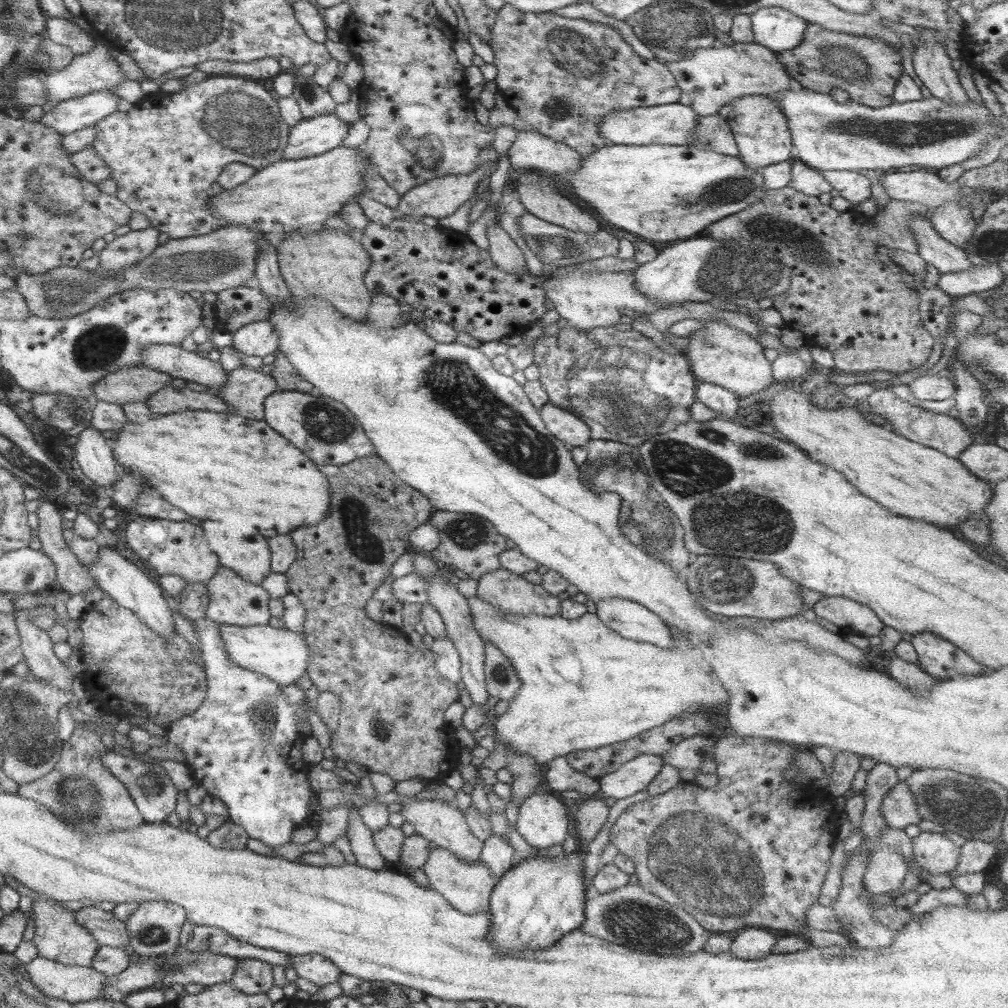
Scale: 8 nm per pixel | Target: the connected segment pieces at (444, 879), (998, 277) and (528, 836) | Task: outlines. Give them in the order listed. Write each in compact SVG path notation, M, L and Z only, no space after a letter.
M436 847L429 852L423 869L430 888L439 892L456 910L467 915L483 913L490 916L489 898L496 882L491 870L481 860L469 863L457 859L448 849Z
M998 263L973 266L968 272L942 273L937 286L954 300L970 293L984 292L1003 284L1004 273Z
M534 793L526 798L524 802L521 802L516 829L530 846L545 851L554 844L562 844L569 836L568 824L570 824L570 820L566 814L566 808L558 798L548 793Z

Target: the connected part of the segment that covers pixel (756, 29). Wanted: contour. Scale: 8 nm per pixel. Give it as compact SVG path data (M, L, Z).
M776 7L760 8L750 20L755 43L776 54L797 48L807 26L806 20Z

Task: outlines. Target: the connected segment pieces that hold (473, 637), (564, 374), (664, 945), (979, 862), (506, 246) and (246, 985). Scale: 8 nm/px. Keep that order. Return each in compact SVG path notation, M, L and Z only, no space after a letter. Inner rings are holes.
M410 551L414 555L414 571L423 576L428 583L428 602L430 606L440 614L447 630L447 637L454 643L456 650L461 658L461 681L464 682L464 688L468 690L474 704L481 706L481 710L488 716L488 698L490 693L486 688L484 660L485 660L485 642L476 632L473 625L472 612L468 600L458 592L453 584L447 581L445 576L441 575L441 564L438 564L430 554Z
M568 327L566 332L554 336L542 337L534 340L533 343L534 358L533 363L538 366L540 371L539 381L548 393L549 403L554 406L566 409L566 412L574 413L574 416L581 417L590 427L590 436L594 440L615 440L622 441L622 444L629 444L639 447L649 437L655 433L670 431L679 424L684 424L691 419L691 406L695 400L695 389L698 380L691 371L689 360L685 354L669 355L666 350L658 348L650 342L642 333L632 329L631 331L620 331L616 327L596 327L588 331L578 331L574 327Z
M629 883L612 892L590 894L585 902L585 919L579 929L590 936L659 956L702 951L710 936L710 932L683 908L668 904L640 885Z
M968 839L961 846L957 867L948 873L948 876L954 877L968 872L983 873L996 852L996 844L985 840Z
M494 221L492 226L487 228L487 237L490 243L489 253L494 265L504 272L517 272L523 274L527 267L525 255L515 240Z
M254 958L236 959L236 973L229 983L242 994L268 993L274 984L273 966Z

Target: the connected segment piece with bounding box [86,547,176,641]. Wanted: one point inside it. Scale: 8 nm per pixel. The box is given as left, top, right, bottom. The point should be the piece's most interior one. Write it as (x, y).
(120, 579)

